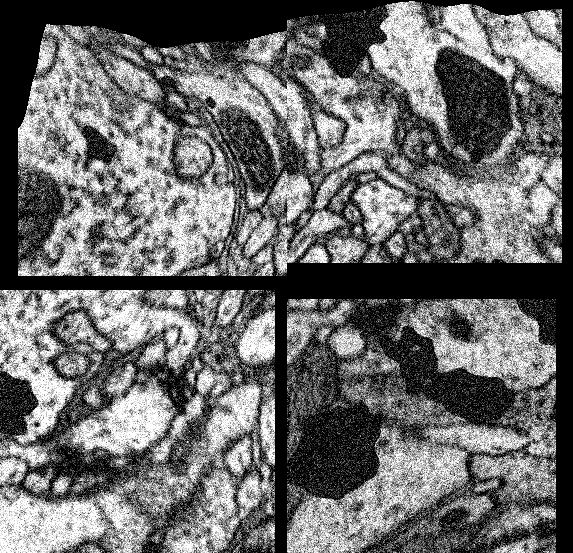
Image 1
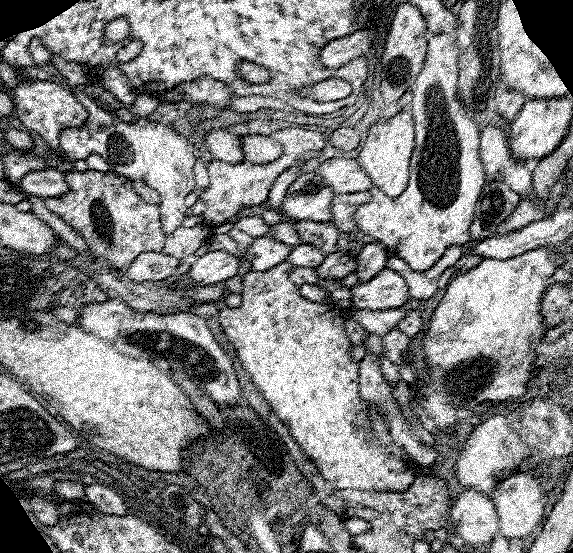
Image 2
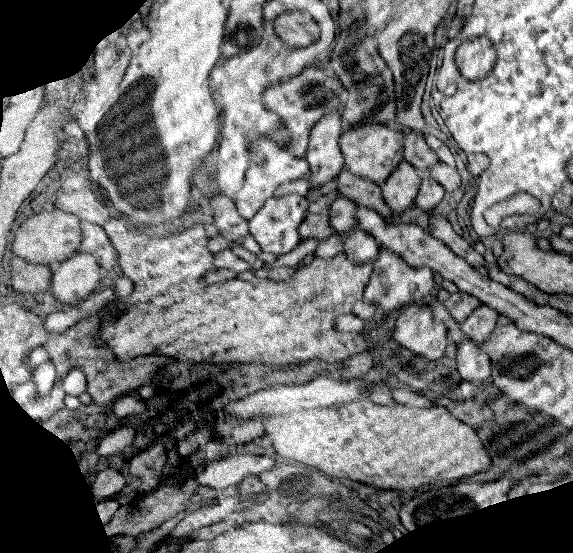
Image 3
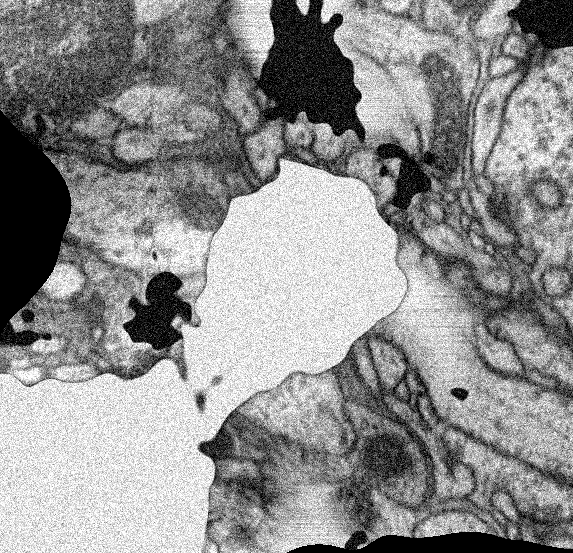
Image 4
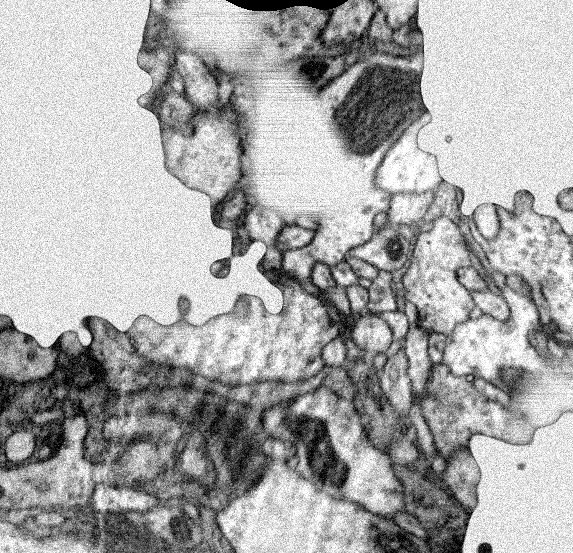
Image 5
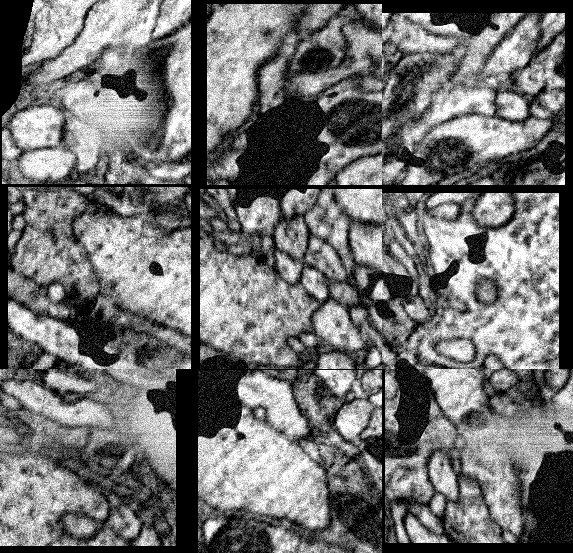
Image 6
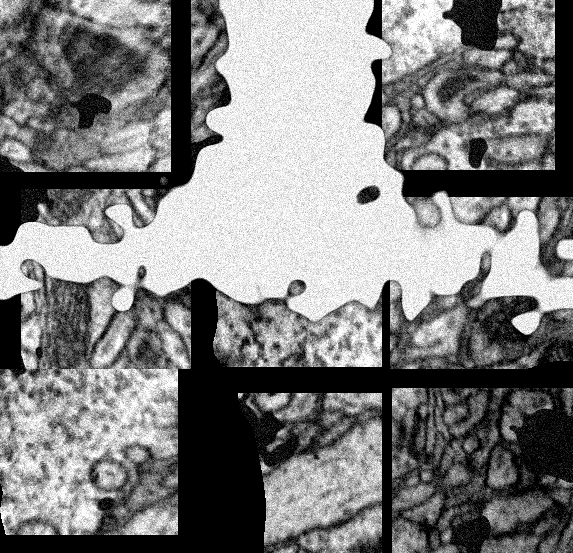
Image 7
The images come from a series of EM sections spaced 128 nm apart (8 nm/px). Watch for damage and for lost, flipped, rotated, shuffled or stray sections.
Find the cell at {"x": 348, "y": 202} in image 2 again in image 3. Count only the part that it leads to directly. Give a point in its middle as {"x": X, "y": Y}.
{"x": 369, "y": 196}

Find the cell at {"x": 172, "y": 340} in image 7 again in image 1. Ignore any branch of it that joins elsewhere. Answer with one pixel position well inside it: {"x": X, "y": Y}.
{"x": 372, "y": 118}

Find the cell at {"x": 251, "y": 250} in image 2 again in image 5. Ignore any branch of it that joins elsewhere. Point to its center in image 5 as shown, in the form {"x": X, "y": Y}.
{"x": 358, "y": 300}

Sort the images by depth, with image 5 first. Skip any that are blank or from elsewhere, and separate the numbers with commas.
5, 2, 6, 3, 1, 7, 4

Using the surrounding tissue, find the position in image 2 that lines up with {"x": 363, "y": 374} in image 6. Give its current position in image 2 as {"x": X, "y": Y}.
{"x": 194, "y": 252}

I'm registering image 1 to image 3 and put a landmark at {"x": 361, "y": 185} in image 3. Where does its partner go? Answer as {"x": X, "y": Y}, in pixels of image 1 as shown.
{"x": 298, "y": 208}

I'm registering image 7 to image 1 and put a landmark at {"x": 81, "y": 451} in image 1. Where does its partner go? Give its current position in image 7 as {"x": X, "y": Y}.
{"x": 335, "y": 414}

